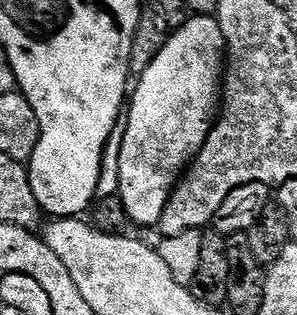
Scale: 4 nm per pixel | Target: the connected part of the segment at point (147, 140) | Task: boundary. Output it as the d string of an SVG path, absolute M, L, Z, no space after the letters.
M192 17L196 18L190 19L189 22L181 21L168 35L162 52L158 52L150 68L146 68L146 72L139 75L137 82L140 83L137 86L135 83L130 94L130 105L123 123L122 152L118 156L118 180L120 199L126 208L128 219L137 227L159 227L166 200L170 200L172 189L179 182L180 175L187 170L189 162L202 148L218 114L218 103L222 98L222 75L226 69L222 28L216 23L215 17Z

